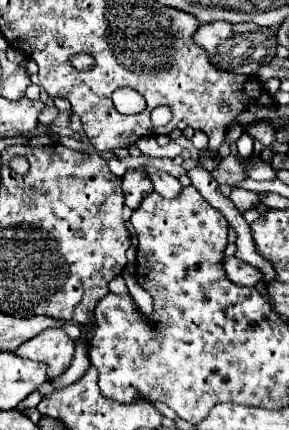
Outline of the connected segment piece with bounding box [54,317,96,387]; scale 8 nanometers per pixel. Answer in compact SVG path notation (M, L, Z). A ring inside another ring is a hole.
M94 317L90 319L90 323L88 323L88 325L84 325L84 327L82 327L82 335L76 339L76 351L74 351L72 367L70 367L66 373L62 373L60 377L56 377L56 379L54 379L54 383L56 383L58 387L66 387L66 385L70 385L70 383L78 381L78 379L86 373L86 369L90 367L88 345L90 345L90 337L92 337L94 327L96 327L96 319L94 319Z

